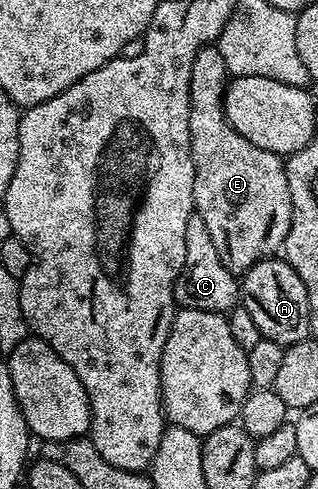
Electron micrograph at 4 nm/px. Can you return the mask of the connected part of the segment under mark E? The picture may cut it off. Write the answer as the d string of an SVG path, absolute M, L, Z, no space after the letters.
M216 50L195 54L189 83L189 149L195 173L193 206L207 226L223 266L243 274L260 260L268 260L284 249L293 221L293 203L285 160L247 142L226 118L223 97L229 79L223 54Z

